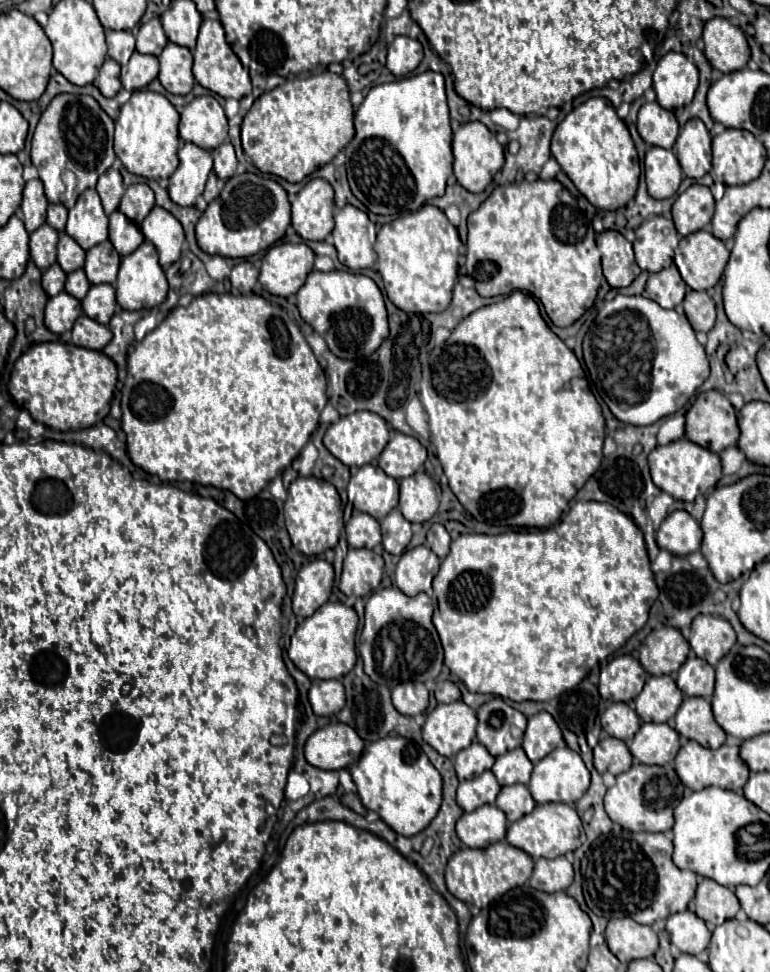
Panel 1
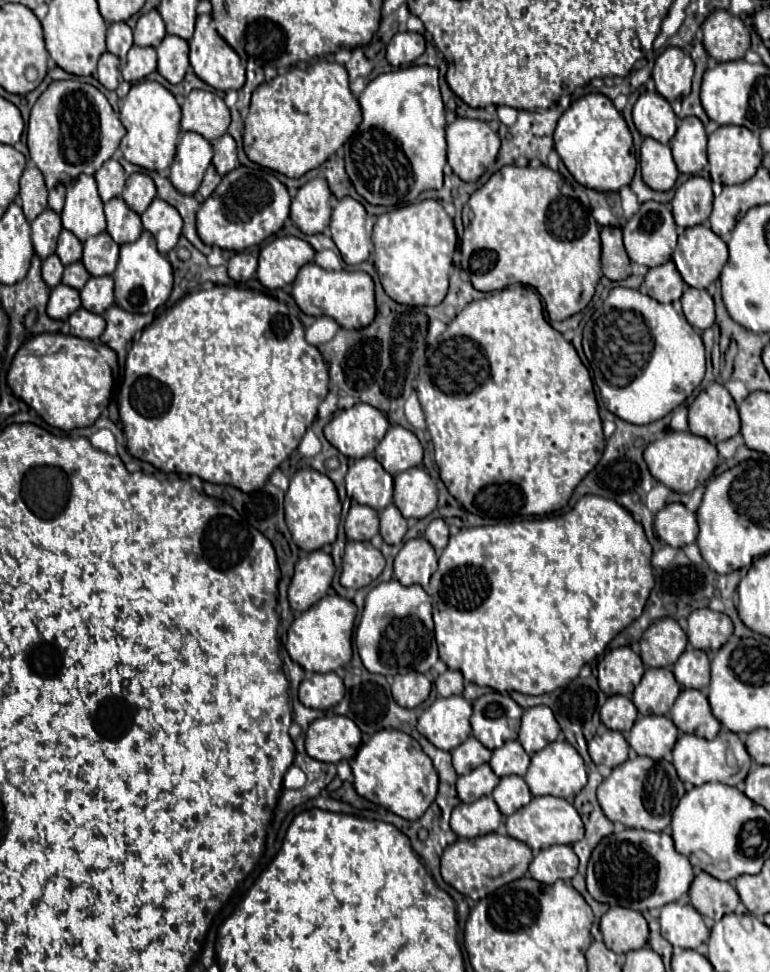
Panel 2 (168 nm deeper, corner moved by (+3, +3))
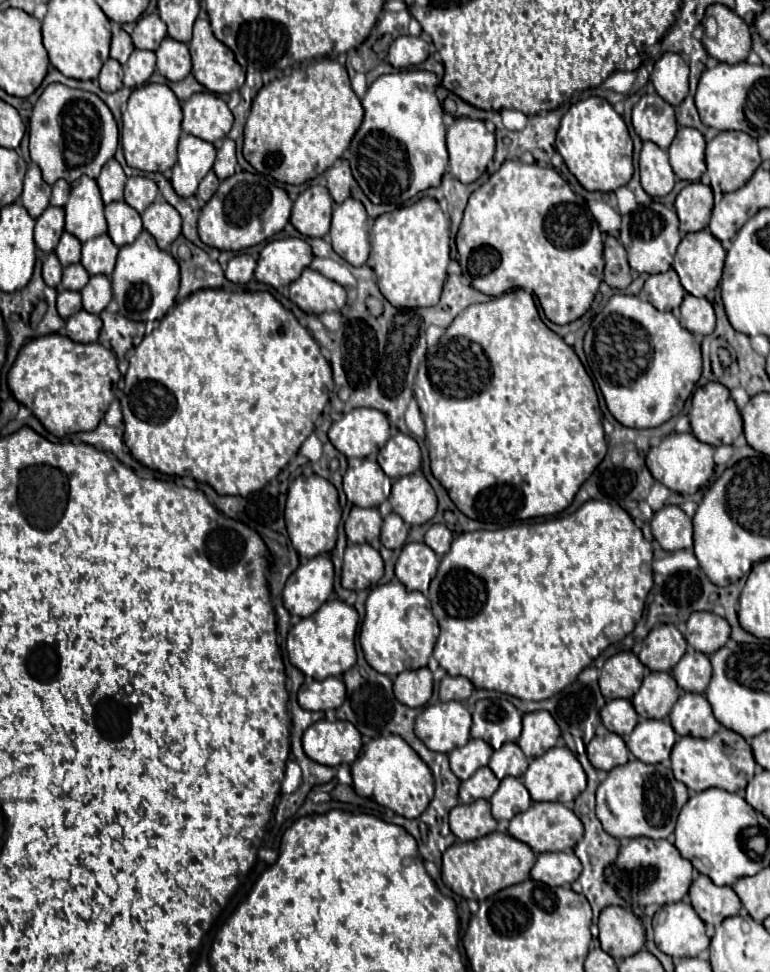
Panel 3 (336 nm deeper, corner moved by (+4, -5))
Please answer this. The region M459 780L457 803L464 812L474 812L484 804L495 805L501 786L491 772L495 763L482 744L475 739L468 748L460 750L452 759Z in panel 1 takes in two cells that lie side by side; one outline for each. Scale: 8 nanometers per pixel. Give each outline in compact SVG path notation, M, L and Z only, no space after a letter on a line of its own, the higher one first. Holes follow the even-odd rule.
M475 739L468 748L456 753L452 761L458 780L461 782L480 776L486 770L491 770L495 763L495 756L492 756Z
M491 770L461 781L457 789L457 803L464 812L474 812L484 804L495 805L496 797L500 795L501 786Z

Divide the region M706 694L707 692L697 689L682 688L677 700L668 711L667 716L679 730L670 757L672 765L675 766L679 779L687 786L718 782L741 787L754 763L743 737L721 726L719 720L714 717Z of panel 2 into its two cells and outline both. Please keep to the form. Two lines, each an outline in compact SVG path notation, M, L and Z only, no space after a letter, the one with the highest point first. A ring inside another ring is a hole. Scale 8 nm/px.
M682 688L667 716L677 726L679 733L714 739L722 727L714 717L707 692Z
M722 726L717 737L711 740L697 737L697 735L679 733L670 759L672 765L675 766L679 779L687 786L700 786L705 783L718 782L741 787L750 768L754 765L743 737L738 733L729 731L725 726Z

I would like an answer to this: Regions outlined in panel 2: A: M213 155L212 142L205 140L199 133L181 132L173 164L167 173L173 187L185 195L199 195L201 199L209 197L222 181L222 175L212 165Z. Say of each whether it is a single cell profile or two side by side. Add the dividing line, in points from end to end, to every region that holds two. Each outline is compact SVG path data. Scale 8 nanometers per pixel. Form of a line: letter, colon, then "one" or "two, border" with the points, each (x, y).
A: two, border (211, 165), (204, 172), (202, 181), (197, 189), (198, 194)

